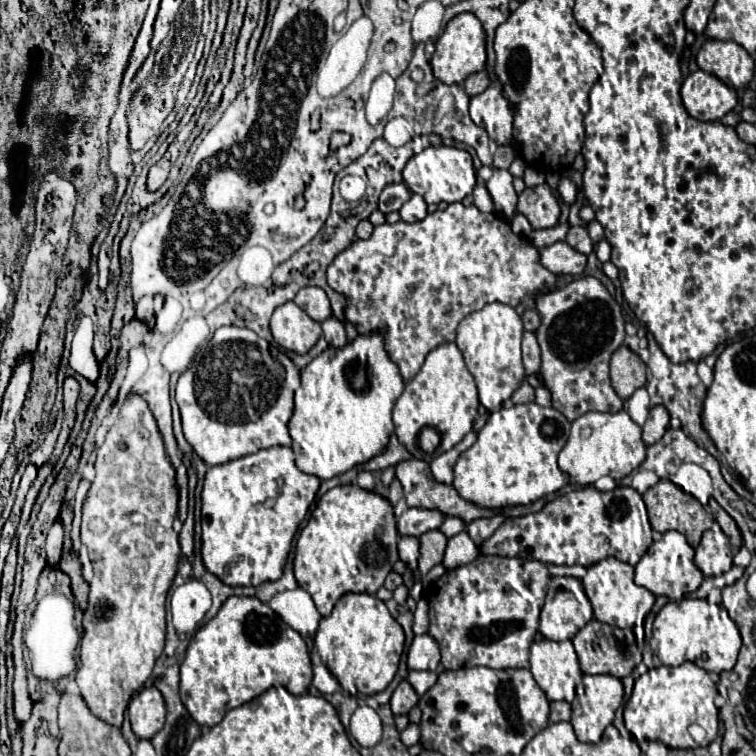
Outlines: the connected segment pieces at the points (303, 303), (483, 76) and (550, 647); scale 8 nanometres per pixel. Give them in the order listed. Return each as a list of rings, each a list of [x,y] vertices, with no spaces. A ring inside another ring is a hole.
[[[302,287],[296,297],[294,303],[314,321],[322,323],[324,319],[328,319],[332,315],[330,311],[330,301],[326,297],[326,293],[320,287]]]
[[[486,71],[472,73],[472,75],[462,83],[462,87],[464,87],[464,91],[466,91],[468,97],[474,97],[474,95],[482,93],[488,85],[490,85],[490,79],[488,79],[488,73],[486,73]]]
[[[536,641],[530,647],[530,673],[550,701],[572,703],[577,686],[582,684],[582,671],[570,641]]]

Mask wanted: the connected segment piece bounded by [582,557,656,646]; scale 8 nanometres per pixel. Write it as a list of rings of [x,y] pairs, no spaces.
[[[608,557],[608,559],[588,567],[588,573],[582,579],[582,585],[584,585],[584,591],[590,599],[590,603],[592,603],[594,617],[598,621],[620,627],[620,629],[632,627],[636,645],[645,646],[644,622],[655,603],[656,597],[648,589],[638,587],[634,583],[634,567],[632,565],[618,561],[614,557]]]

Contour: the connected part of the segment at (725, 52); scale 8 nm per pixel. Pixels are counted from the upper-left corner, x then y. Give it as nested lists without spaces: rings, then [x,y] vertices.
[[[708,39],[698,51],[696,63],[734,89],[746,87],[754,77],[754,59],[734,41]]]

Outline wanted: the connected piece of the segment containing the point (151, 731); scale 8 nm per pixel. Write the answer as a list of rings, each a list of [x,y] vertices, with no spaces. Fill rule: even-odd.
[[[156,687],[138,691],[130,701],[128,717],[138,739],[152,739],[152,735],[156,735],[160,727],[164,727],[166,705],[162,693]]]

